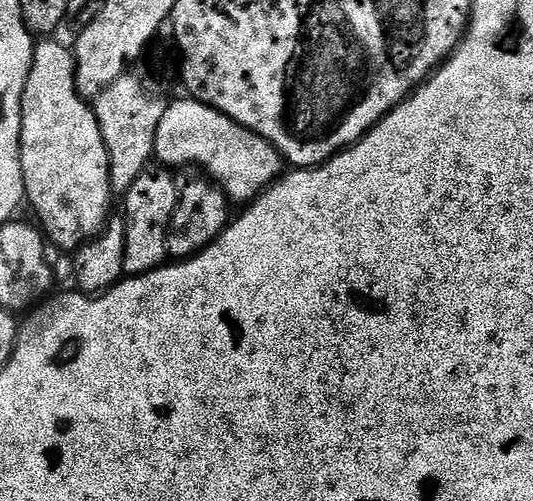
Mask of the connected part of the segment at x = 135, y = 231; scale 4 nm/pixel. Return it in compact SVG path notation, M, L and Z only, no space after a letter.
M154 164L142 170L124 192L126 198L126 239L124 240L124 275L146 274L167 261L166 233L178 203L178 183L169 169Z

